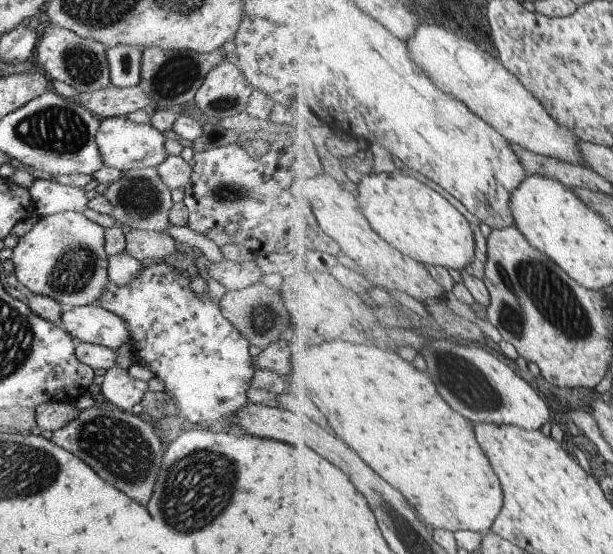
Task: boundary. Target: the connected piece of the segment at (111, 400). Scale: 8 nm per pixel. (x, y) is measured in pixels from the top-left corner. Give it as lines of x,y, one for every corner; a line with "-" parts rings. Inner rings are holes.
117,366
108,368
103,374
103,382
100,385
100,396
104,403
109,406
120,408
126,413
129,413
131,406
135,406
135,403
139,403
141,396
147,390
146,382
134,380
129,376
127,370
123,370

